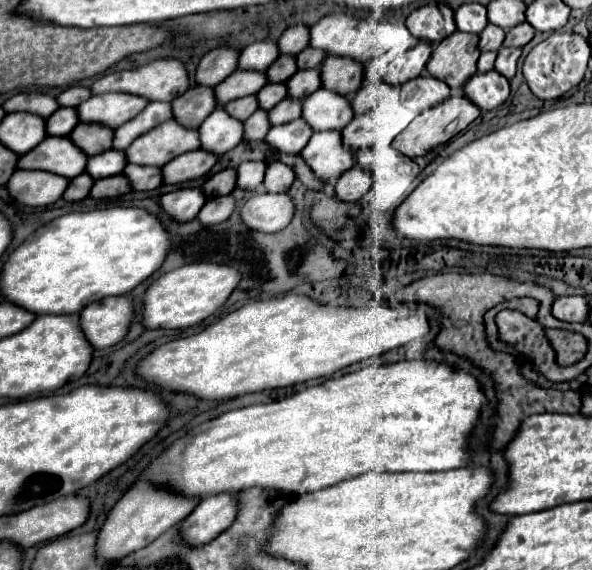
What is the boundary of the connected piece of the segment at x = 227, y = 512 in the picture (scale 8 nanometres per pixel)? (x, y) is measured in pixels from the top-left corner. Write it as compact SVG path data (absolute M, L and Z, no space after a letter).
M238 493L204 497L198 507L180 523L182 539L186 539L186 543L208 543L234 523L238 509Z

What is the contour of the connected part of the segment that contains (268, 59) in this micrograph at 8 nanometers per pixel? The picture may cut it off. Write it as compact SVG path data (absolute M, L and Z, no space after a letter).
M262 39L262 41L254 41L252 45L248 45L240 59L238 59L238 69L242 67L254 67L256 71L266 71L268 65L280 55L278 51L278 43L270 41L270 39Z

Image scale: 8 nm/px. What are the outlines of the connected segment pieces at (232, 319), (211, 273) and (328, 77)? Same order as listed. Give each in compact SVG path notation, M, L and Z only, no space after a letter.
M290 293L284 297L252 301L196 335L160 345L148 357L144 357L138 367L138 375L170 391L192 393L202 399L232 399L244 393L288 387L332 375L352 363L378 357L386 351L406 345L408 341L420 339L428 331L430 325L426 315L416 313L410 309L410 305L390 307L382 303L368 303L364 307L330 307L314 301L312 297Z
M188 263L170 273L158 277L144 297L144 325L148 329L184 329L192 327L220 309L232 291L242 281L242 273L236 267L224 263Z
M328 55L322 63L322 85L342 91L342 95L356 93L364 83L364 65L350 57Z

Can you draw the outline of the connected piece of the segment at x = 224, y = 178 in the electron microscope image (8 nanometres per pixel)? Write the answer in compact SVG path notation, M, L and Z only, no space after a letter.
M224 169L224 171L212 175L212 177L206 181L204 187L202 187L202 191L204 191L208 197L212 197L214 193L216 193L216 195L224 195L224 193L228 195L228 193L234 191L234 187L236 187L236 171L234 171L234 169Z

